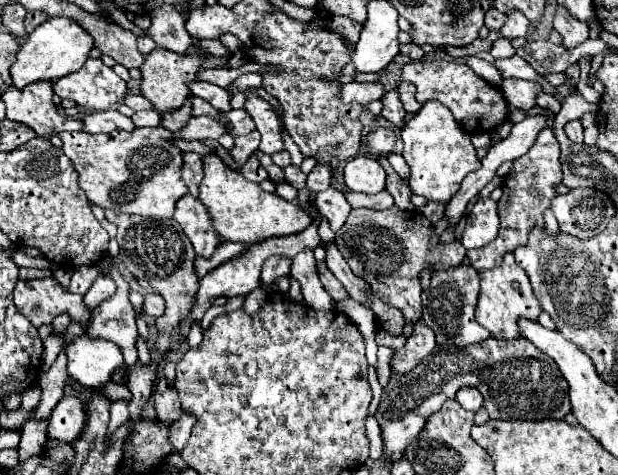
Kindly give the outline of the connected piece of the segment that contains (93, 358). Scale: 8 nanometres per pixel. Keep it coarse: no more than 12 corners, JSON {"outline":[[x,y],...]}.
{"outline":[[76,337],[66,353],[70,377],[104,387],[124,367],[120,347]]}

